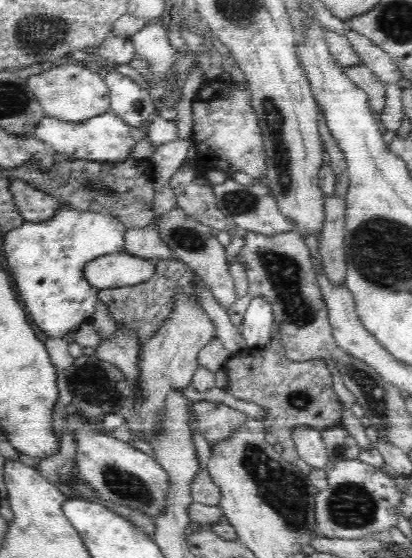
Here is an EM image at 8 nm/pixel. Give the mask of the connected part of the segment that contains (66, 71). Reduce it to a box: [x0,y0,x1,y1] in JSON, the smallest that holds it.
[26,61,110,122]

